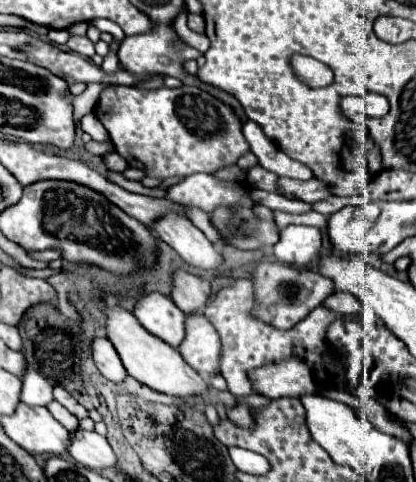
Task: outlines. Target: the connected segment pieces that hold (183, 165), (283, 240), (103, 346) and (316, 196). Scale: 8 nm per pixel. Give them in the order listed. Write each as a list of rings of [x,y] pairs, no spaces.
[[[106,86],[94,108],[96,118],[108,130],[116,152],[130,164],[142,166],[148,176],[172,178],[196,172],[216,172],[250,150],[240,120],[226,104],[192,86],[146,89]]]
[[[286,226],[280,230],[280,242],[272,248],[276,260],[292,266],[310,266],[318,260],[322,246],[320,230],[314,226]]]
[[[94,338],[90,344],[92,350],[92,360],[96,364],[96,368],[112,382],[122,382],[126,378],[126,370],[114,350],[114,346],[110,344],[108,338]]]
[[[278,178],[278,192],[282,196],[292,196],[302,202],[316,202],[316,200],[328,198],[328,188],[318,178],[312,178],[308,182]]]

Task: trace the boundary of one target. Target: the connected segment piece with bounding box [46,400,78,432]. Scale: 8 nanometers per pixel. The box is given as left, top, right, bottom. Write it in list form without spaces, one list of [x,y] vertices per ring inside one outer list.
[[[52,400],[46,408],[50,410],[50,414],[52,414],[52,416],[54,416],[54,418],[56,418],[56,420],[66,428],[66,430],[70,430],[70,432],[72,432],[72,430],[76,430],[76,428],[78,428],[78,418],[76,418],[76,416],[72,416],[72,414],[70,414],[62,404],[58,404],[56,400]]]

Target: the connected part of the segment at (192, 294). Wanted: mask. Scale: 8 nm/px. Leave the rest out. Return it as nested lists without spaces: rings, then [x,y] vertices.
[[[176,270],[172,280],[172,292],[170,292],[174,304],[184,312],[196,312],[202,310],[210,296],[210,282],[202,280],[186,270]]]

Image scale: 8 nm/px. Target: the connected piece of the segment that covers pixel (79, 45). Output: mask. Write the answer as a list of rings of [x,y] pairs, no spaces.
[[[70,36],[70,40],[66,42],[66,46],[72,52],[78,52],[82,56],[88,56],[88,58],[94,56],[94,44],[86,36]]]

